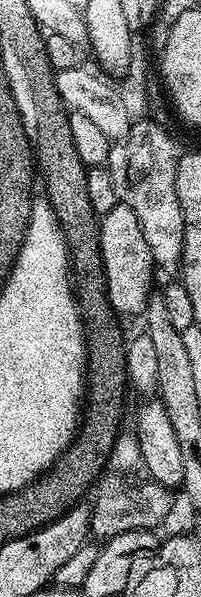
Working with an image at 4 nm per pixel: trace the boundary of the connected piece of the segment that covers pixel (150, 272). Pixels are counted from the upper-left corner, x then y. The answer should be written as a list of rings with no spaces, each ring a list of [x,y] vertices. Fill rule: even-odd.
[[[118,203],[111,211],[102,214],[99,223],[99,238],[107,276],[109,303],[120,315],[146,314],[147,300],[153,292],[151,280],[157,277],[157,270],[153,255],[149,251],[149,243],[145,243],[145,235],[141,235],[137,215],[133,215],[133,211],[128,205]]]

